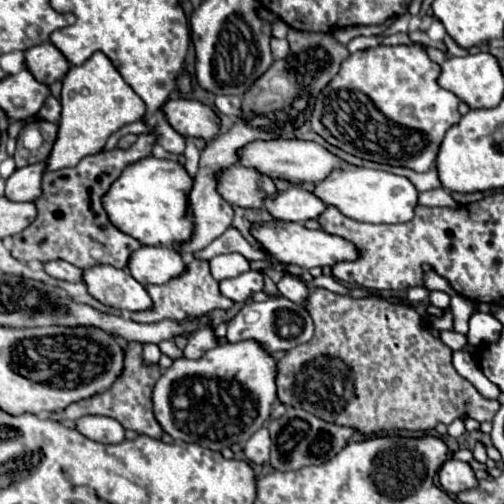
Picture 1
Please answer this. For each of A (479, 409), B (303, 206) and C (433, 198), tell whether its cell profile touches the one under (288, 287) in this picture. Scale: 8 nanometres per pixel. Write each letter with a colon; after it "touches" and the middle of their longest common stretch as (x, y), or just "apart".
A: touches (306, 298)
B: apart
C: apart

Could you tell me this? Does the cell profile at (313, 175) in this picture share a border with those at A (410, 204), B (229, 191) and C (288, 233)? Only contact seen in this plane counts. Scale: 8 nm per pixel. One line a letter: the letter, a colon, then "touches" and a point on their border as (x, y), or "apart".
A: touches (329, 174)
B: touches (257, 170)
C: apart

